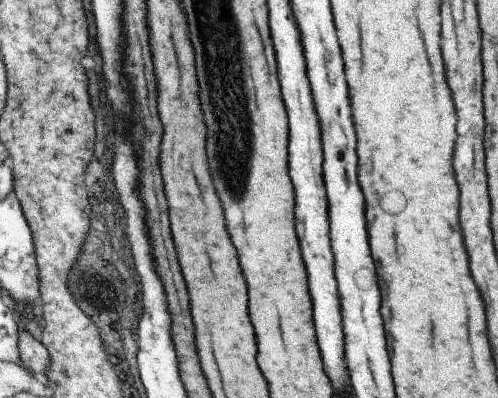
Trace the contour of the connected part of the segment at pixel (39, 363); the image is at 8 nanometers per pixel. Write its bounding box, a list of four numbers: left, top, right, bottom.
[18,330,50,380]

